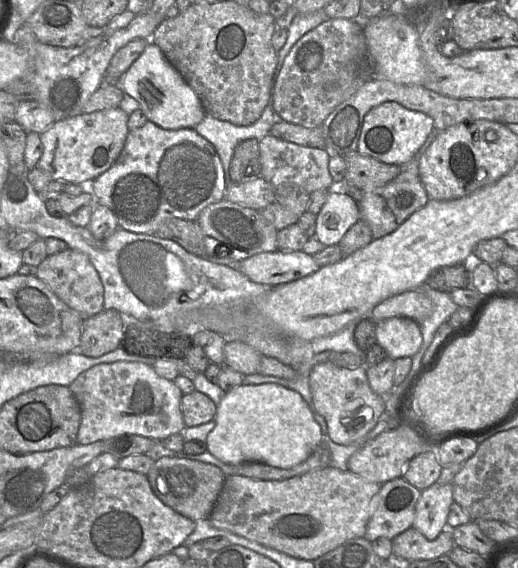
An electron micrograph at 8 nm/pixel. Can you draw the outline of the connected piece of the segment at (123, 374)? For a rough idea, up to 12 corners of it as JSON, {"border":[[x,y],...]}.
{"border":[[97,364],[69,388],[77,444],[186,427],[182,391],[151,365]]}

